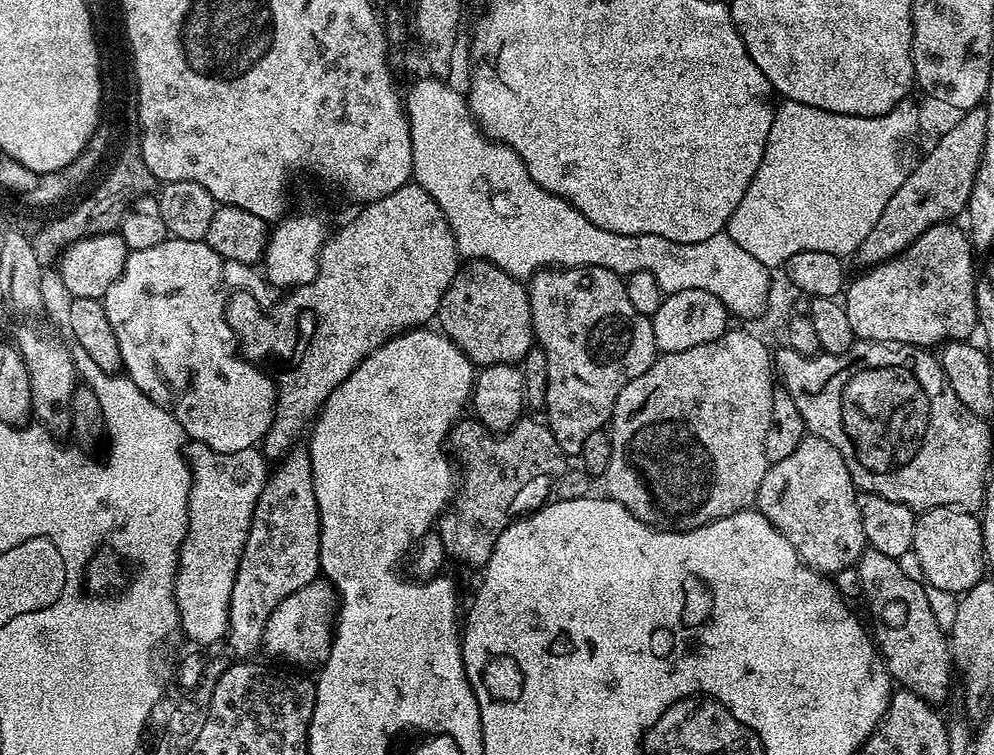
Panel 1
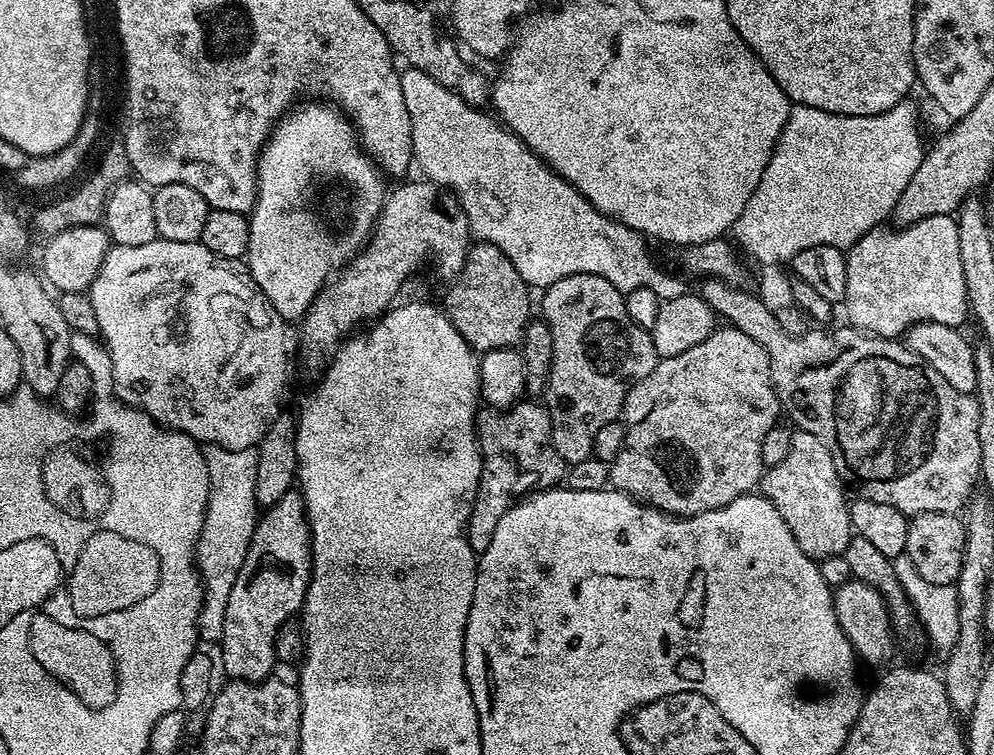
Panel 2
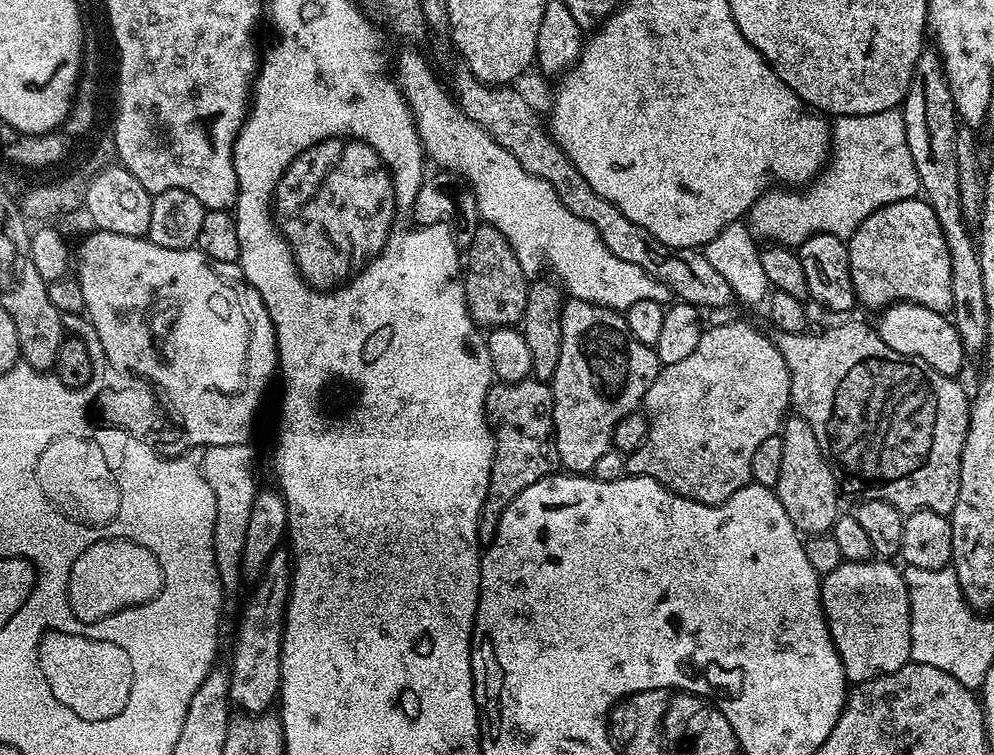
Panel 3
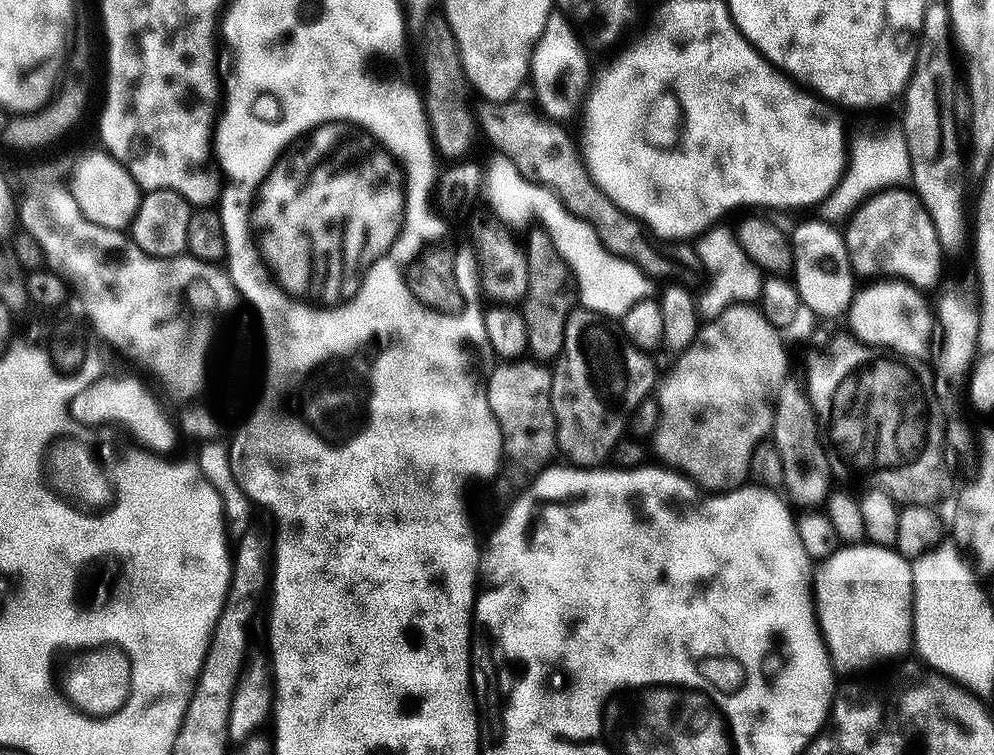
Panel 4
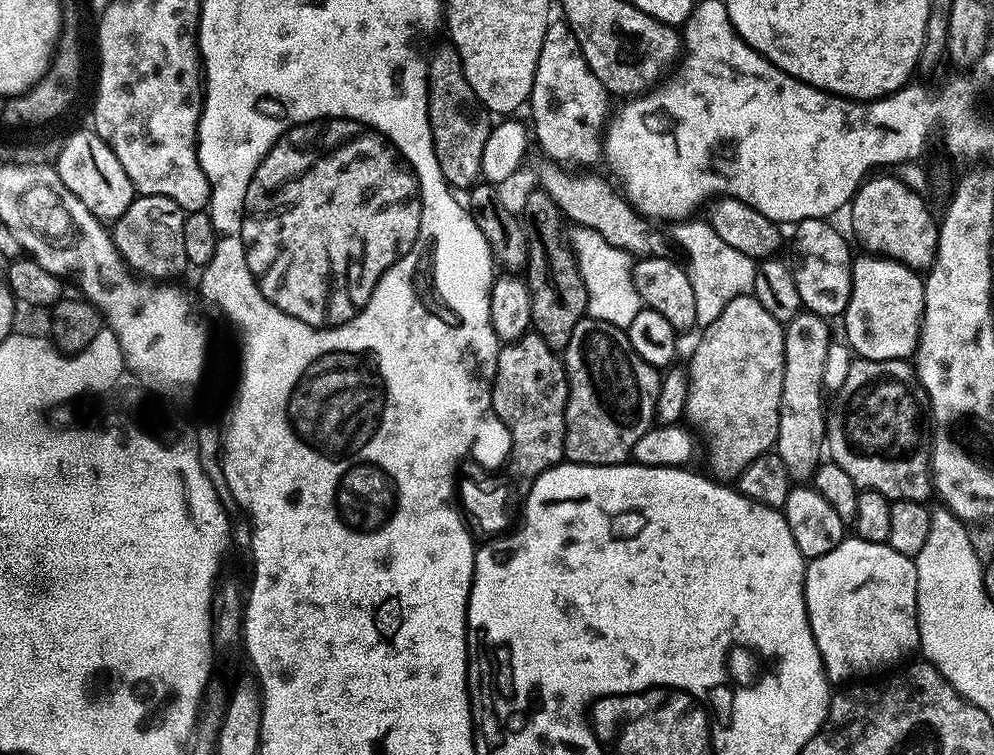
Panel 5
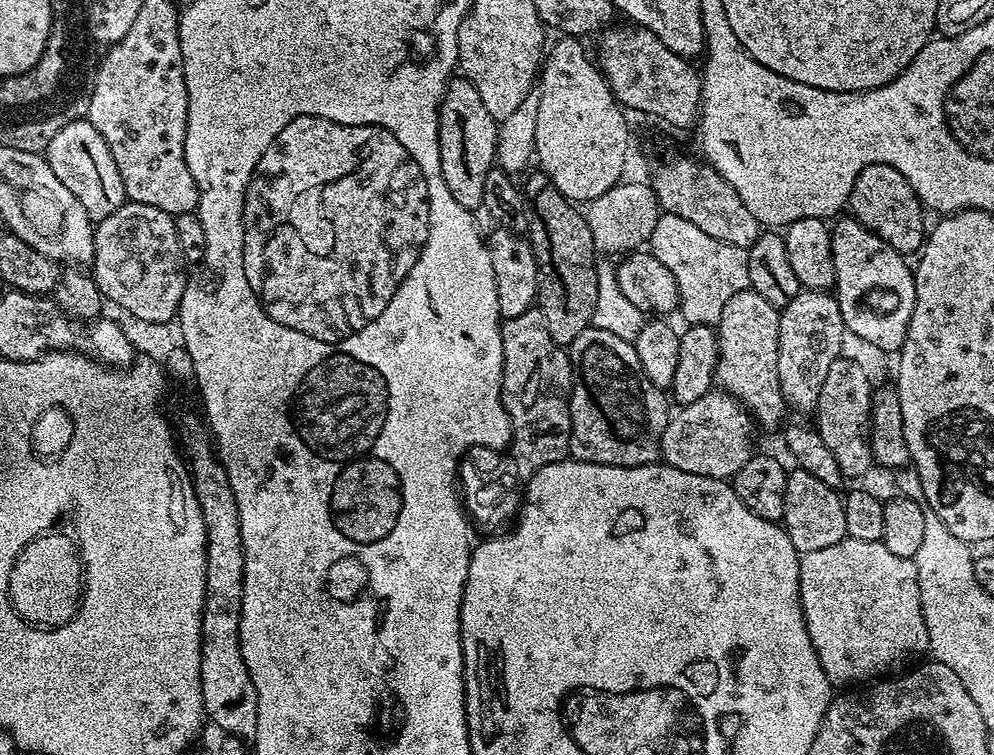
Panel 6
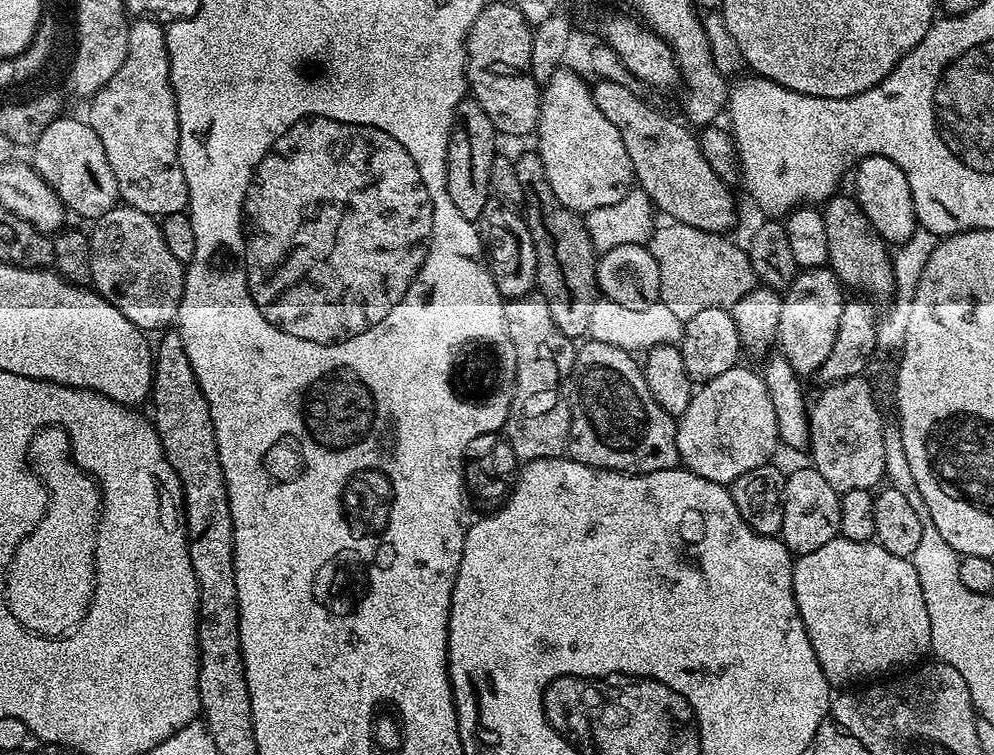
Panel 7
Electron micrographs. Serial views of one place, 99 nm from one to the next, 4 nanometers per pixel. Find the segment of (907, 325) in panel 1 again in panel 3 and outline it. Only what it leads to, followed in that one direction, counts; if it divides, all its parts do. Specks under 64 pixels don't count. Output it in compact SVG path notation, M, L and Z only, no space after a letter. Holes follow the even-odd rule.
M924 198L914 200L903 200L902 202L890 202L890 206L882 206L878 210L874 210L874 214L870 214L870 218L866 218L866 222L862 222L862 226L858 226L858 230L853 236L848 237L848 261L850 262L850 278L852 285L856 291L856 299L861 305L865 304L868 308L876 308L875 310L883 310L889 304L917 304L918 306L926 306L935 312L947 313L952 307L951 300L951 266L950 251L946 246L946 238L943 237L942 227L940 227L935 212Z

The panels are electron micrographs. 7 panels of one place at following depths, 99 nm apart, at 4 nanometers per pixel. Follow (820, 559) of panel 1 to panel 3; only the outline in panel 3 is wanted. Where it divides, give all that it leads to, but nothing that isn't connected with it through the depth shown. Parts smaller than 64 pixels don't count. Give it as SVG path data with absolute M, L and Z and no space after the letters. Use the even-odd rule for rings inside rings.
M789 415L779 435L782 438L782 474L778 474L774 491L782 502L782 510L790 514L790 522L794 522L797 532L801 534L819 536L831 533L841 511L840 500L836 497L838 481L818 446L818 438L814 438L814 430L810 430L810 422L800 415Z

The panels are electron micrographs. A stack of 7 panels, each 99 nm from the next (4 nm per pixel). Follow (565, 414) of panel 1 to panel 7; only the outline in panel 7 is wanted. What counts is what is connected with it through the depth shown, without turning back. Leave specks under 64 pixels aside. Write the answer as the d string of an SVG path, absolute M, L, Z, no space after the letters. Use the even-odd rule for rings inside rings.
M589 339L584 343L576 349L576 361L570 373L570 387L566 392L570 410L566 452L570 459L591 468L622 472L630 476L681 467L678 444L675 442L677 421L650 394L643 367L638 363L637 357L618 346L610 346L610 342Z

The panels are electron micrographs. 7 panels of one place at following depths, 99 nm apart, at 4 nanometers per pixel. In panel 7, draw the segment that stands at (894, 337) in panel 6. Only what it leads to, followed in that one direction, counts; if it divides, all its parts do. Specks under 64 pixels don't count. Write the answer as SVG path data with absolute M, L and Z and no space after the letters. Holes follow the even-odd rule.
M837 194L823 205L822 211L826 222L828 264L840 279L841 285L849 289L868 288L869 297L891 297L895 286L895 274L892 271L893 257L890 255L889 245L885 244L878 230L870 226L870 218L862 214L862 206L856 201L855 195Z

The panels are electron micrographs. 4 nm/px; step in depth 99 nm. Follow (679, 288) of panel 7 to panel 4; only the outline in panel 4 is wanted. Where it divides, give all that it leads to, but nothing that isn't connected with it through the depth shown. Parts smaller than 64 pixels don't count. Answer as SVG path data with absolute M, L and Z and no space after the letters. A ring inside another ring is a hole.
M714 226L697 239L696 250L703 268L708 272L708 284L697 297L697 311L703 319L717 317L722 310L738 303L759 299L763 277L761 269L738 246L735 233L728 227Z

